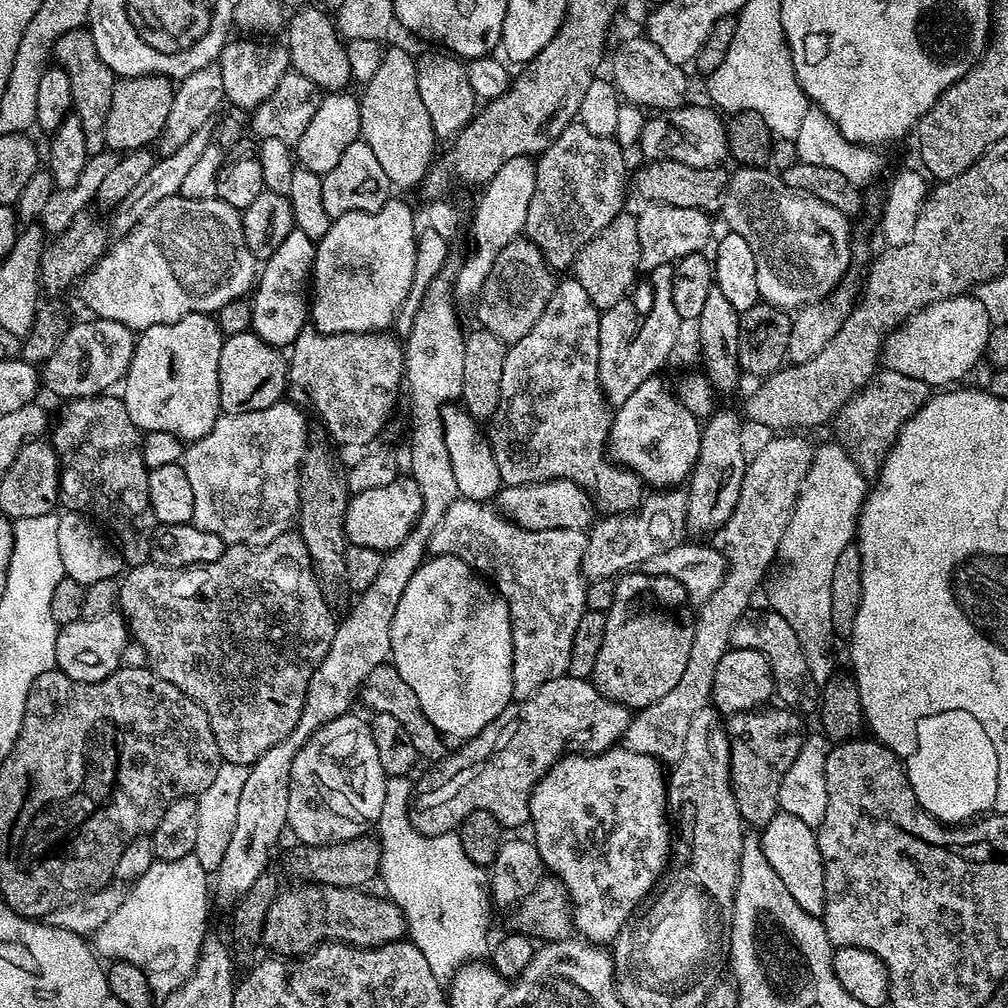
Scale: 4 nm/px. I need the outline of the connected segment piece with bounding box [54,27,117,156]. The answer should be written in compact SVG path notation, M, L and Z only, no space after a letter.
M87 27L75 28L58 37L54 45L54 60L59 67L66 70L66 74L70 74L74 116L82 122L88 155L96 156L105 151L106 114L110 114L110 98L114 94L117 77L110 66L106 66L106 62L98 58L98 46L94 46L94 38Z

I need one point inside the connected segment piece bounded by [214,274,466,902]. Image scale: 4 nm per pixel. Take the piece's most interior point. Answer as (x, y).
(433, 352)

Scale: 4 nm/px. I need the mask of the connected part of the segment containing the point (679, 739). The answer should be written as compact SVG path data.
M800 434L773 436L776 437L757 450L756 457L747 461L737 505L718 533L728 568L718 590L714 590L695 613L693 645L690 646L685 671L665 697L633 715L622 738L623 745L631 752L646 754L664 764L675 764L680 760L692 717L711 701L714 673L722 654L731 648L733 628L749 611L748 603L756 587L765 583L777 559L782 534L790 522L790 514L794 514L800 483L810 470L814 448Z

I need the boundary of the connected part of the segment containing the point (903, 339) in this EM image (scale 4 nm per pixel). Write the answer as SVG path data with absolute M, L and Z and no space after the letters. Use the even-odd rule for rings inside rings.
M975 295L951 296L919 308L915 314L884 337L882 364L885 369L906 374L929 386L952 386L984 356L990 321Z

